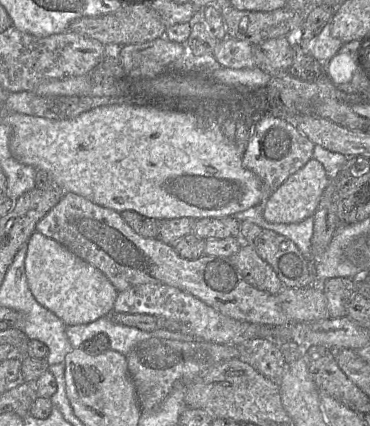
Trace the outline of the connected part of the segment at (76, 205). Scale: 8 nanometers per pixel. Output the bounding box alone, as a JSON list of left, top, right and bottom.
[35,193,289,326]

